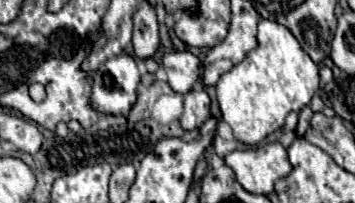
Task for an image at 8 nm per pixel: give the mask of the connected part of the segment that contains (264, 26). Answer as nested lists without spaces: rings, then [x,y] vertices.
[[[260,20],[256,40],[258,46],[216,84],[222,120],[230,124],[236,140],[250,146],[280,130],[288,112],[302,110],[318,90],[318,66],[298,46],[290,30],[278,26],[278,22]]]

